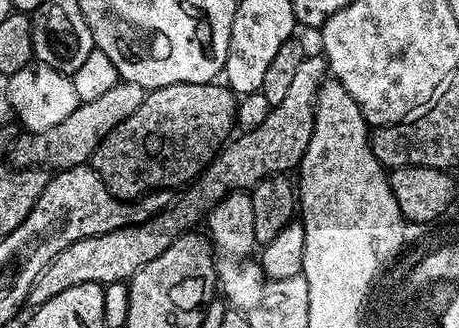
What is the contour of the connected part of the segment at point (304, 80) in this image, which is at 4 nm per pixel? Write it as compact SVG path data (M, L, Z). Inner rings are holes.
M318 52L311 53L300 64L282 103L270 107L268 120L264 120L260 128L239 133L238 139L234 138L229 144L223 145L205 169L193 179L189 187L191 190L175 206L167 205L142 222L104 232L100 236L76 240L76 244L68 244L64 252L56 252L48 268L36 276L30 289L29 305L40 307L52 300L52 296L60 296L64 288L76 288L76 284L125 283L136 272L140 272L148 260L156 260L156 256L160 256L160 252L164 252L164 248L172 245L180 235L193 231L197 227L194 225L198 221L201 223L222 198L234 191L249 192L260 180L271 178L274 174L286 174L301 166L308 140L312 140L314 131L314 102L318 98L318 87L327 74L325 57Z

